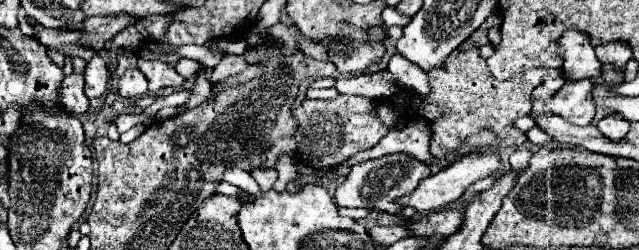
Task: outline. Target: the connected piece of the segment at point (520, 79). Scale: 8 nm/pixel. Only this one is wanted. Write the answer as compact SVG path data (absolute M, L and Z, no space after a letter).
M479 48L471 50L453 50L441 68L433 68L427 72L429 78L429 92L427 94L415 94L411 90L399 90L391 100L389 108L399 116L401 122L411 120L423 120L429 124L431 130L431 154L441 158L451 152L455 152L461 142L475 134L481 128L491 128L501 134L503 142L501 146L519 146L523 144L523 132L513 128L513 120L529 114L531 110L531 92L535 86L543 82L547 74L547 68L529 70L523 74L517 74L509 80L497 80L485 62L485 58L479 54Z

